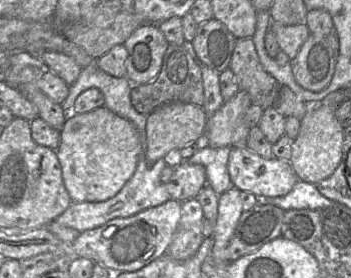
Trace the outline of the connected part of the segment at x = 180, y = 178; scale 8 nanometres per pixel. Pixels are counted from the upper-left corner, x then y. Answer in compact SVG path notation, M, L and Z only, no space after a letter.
M184 160L175 167L171 179L165 185L171 199L184 202L195 198L206 184L205 167L200 164L191 164Z

